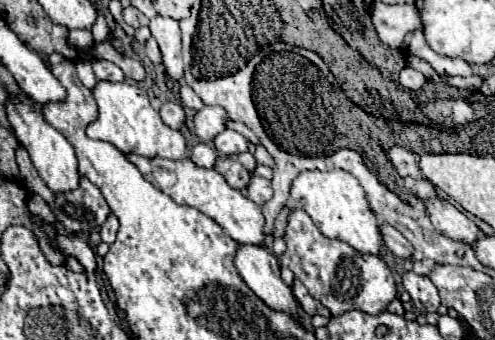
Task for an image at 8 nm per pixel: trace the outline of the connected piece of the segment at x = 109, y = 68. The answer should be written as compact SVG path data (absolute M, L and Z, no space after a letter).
M92 60L92 68L98 80L108 80L108 82L124 82L124 72L112 64L112 62L104 62L104 60Z

